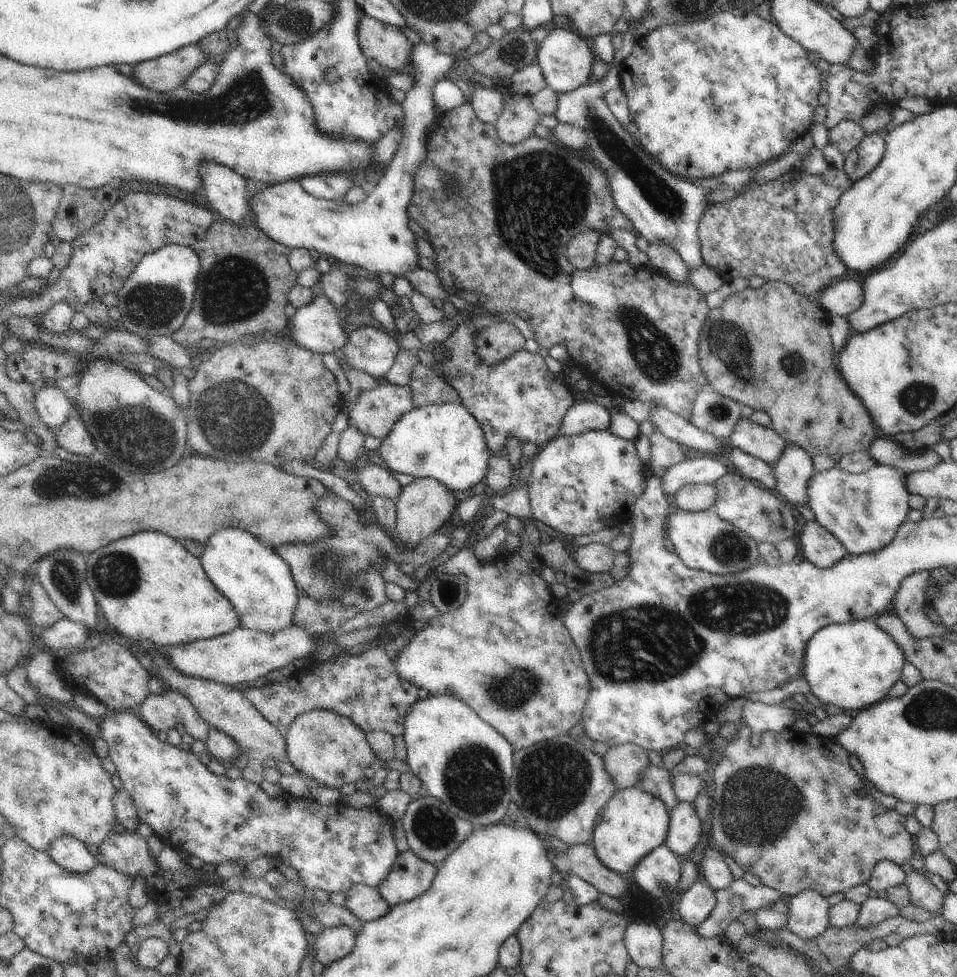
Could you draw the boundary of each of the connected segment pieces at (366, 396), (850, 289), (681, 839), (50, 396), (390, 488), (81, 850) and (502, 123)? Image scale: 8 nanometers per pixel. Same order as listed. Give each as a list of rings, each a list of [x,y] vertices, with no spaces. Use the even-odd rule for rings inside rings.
[[[382,384],[382,386],[376,387],[371,390],[364,390],[362,394],[357,396],[357,400],[352,404],[351,409],[348,410],[349,424],[352,424],[354,428],[358,428],[364,436],[374,436],[384,440],[392,426],[410,410],[415,409],[414,402],[412,400],[412,392],[410,385],[395,385]]]
[[[845,279],[831,284],[815,299],[830,319],[844,318],[862,306],[864,291],[858,281]]]
[[[679,801],[670,811],[666,846],[680,858],[685,857],[698,844],[702,824],[694,804]]]
[[[44,386],[34,394],[34,406],[40,416],[40,420],[50,428],[58,430],[72,413],[70,393],[64,392],[58,386]]]
[[[363,462],[362,467],[357,466],[356,474],[362,488],[372,496],[384,496],[396,501],[402,490],[400,482],[392,477],[387,468],[377,464]]]
[[[60,836],[52,840],[47,851],[50,858],[64,870],[86,873],[98,865],[87,846],[73,836]]]
[[[503,86],[497,90],[504,96],[504,110],[495,124],[498,136],[509,145],[518,144],[532,137],[541,114],[532,108],[531,97],[512,94]]]

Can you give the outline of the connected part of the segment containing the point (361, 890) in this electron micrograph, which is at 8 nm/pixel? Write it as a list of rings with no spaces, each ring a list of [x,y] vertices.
[[[364,883],[348,890],[344,907],[365,923],[378,920],[391,912],[390,904],[380,896],[378,887],[366,886]]]

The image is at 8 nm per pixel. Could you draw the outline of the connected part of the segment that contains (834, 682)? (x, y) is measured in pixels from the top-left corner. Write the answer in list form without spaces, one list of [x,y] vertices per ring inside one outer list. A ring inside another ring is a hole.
[[[875,619],[851,620],[844,624],[829,624],[808,640],[801,676],[810,685],[810,692],[822,704],[834,705],[843,710],[864,710],[888,698],[888,692],[900,680],[900,672],[906,662],[902,650],[890,635],[878,628]]]

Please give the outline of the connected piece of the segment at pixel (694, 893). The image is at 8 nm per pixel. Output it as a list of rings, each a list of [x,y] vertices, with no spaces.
[[[696,881],[687,888],[680,898],[677,907],[681,920],[688,926],[700,926],[712,914],[716,906],[716,893],[707,882]]]

